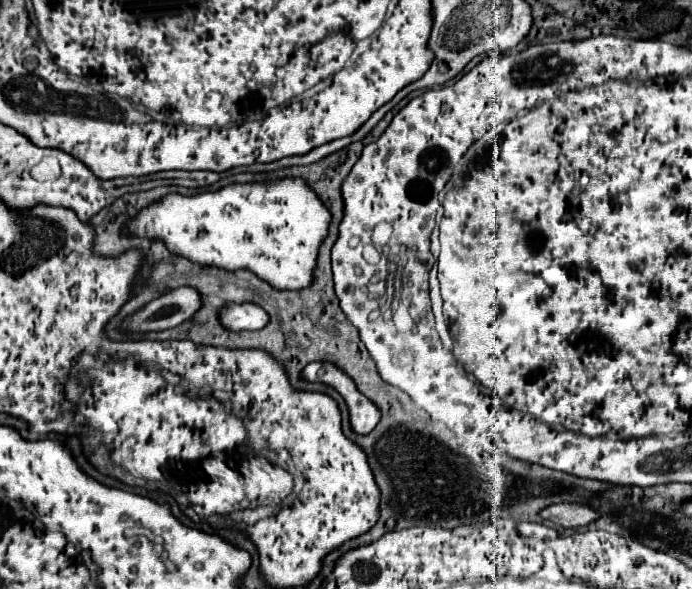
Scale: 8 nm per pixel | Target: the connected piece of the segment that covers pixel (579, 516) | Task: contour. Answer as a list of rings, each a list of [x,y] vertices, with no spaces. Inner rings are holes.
[[[553,504],[541,512],[541,516],[549,522],[555,522],[565,528],[587,526],[601,518],[597,510],[591,510],[587,504]]]

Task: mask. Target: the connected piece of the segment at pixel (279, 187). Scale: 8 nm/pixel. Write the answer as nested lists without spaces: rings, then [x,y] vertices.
[[[277,180],[271,184],[231,184],[217,192],[197,196],[169,194],[159,200],[159,204],[141,210],[137,218],[127,224],[127,232],[161,238],[171,252],[203,266],[219,266],[225,270],[247,268],[267,282],[311,282],[317,248],[327,236],[329,220],[329,210],[303,180]]]

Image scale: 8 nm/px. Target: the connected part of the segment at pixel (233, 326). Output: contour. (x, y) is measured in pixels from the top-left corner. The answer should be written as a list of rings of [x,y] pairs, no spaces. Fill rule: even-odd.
[[[231,304],[221,312],[221,324],[233,332],[261,330],[267,322],[267,312],[255,304]]]

